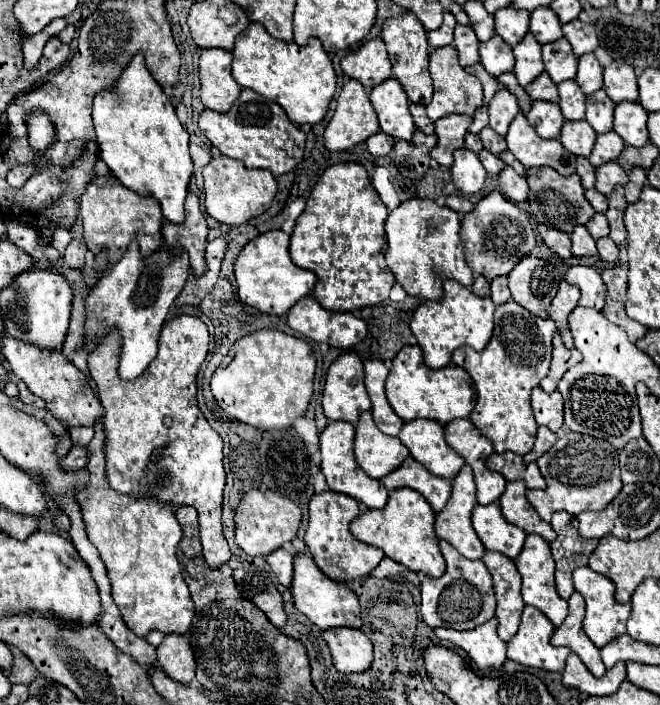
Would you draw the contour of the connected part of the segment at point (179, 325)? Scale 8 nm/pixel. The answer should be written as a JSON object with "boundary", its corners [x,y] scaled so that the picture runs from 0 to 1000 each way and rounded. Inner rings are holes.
{"boundary":[[[276,447],[276,450],[264,450],[264,452],[255,452],[245,472],[242,472],[242,484],[239,484],[239,504],[236,509],[224,518],[224,523],[206,538],[206,540],[182,540],[182,535],[176,535],[176,501],[182,501],[182,478],[176,478],[176,472],[170,472],[170,478],[152,484],[152,489],[133,501],[133,529],[139,535],[139,540],[145,543],[148,549],[148,569],[152,574],[158,577],[158,614],[161,614],[161,634],[158,634],[158,643],[161,643],[161,674],[164,674],[164,685],[170,688],[173,696],[179,699],[191,699],[191,702],[200,702],[200,705],[218,705],[218,702],[236,702],[245,713],[267,713],[267,716],[291,716],[297,725],[300,725],[300,742],[303,742],[303,770],[306,770],[306,782],[309,782],[309,793],[312,799],[318,801],[318,807],[333,807],[345,793],[348,793],[348,779],[345,779],[345,770],[336,759],[336,742],[333,742],[333,730],[336,730],[336,696],[339,696],[339,685],[342,685],[342,677],[339,677],[339,662],[336,662],[336,620],[315,603],[315,597],[309,594],[300,572],[297,572],[297,529],[306,518],[306,512],[312,509],[312,501],[315,501],[315,464],[294,447]],[[242,637],[236,654],[230,657],[233,651],[233,640]]]}

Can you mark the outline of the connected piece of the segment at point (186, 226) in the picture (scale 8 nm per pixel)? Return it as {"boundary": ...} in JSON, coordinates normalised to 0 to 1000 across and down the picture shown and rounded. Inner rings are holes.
{"boundary":[[[288,274],[282,279],[282,313],[276,319],[248,316],[245,333],[255,348],[270,345],[288,362],[288,382],[297,393],[309,390],[309,384],[315,382],[312,370],[309,370],[315,322],[312,322],[312,311],[306,308],[303,288],[300,288],[297,277]]]}

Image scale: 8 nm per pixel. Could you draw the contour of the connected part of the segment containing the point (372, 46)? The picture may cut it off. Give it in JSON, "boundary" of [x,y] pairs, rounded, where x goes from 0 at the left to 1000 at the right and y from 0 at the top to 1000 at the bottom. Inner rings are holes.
{"boundary":[[[576,52],[555,58],[539,75],[527,75],[515,92],[527,109],[545,115],[558,126],[576,121],[594,106],[588,75]]]}

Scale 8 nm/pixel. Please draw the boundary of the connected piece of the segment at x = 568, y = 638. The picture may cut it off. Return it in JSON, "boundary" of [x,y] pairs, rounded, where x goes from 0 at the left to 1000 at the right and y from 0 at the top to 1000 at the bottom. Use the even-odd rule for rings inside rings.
{"boundary":[[[867,841],[861,850],[861,875],[848,889],[842,889],[839,901],[833,904],[833,912],[842,918],[861,918],[867,921],[882,940],[897,952],[897,957],[909,960],[918,955],[918,946],[909,932],[909,921],[897,915],[897,909],[888,904],[882,891],[885,878],[885,847],[879,841]]]}

